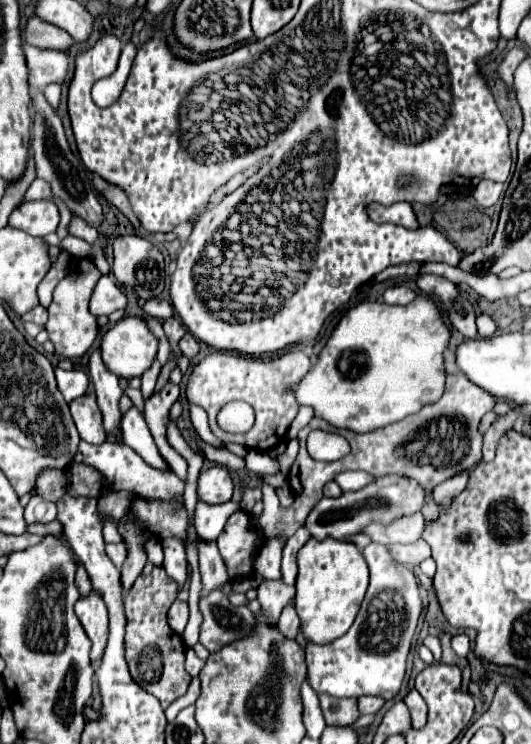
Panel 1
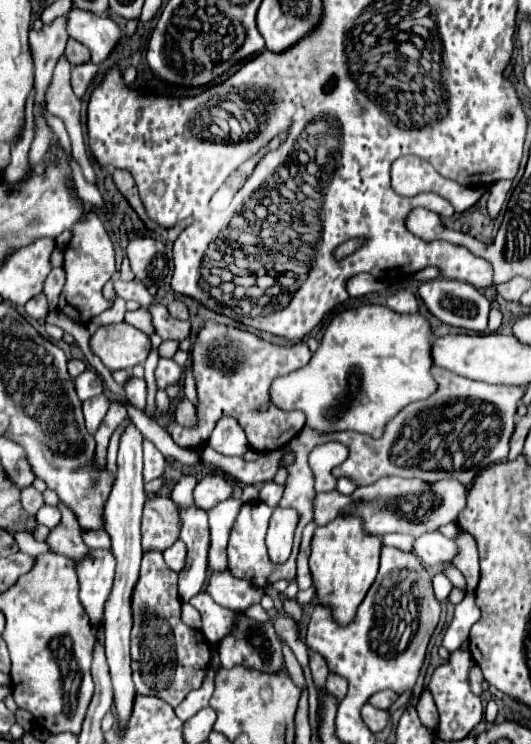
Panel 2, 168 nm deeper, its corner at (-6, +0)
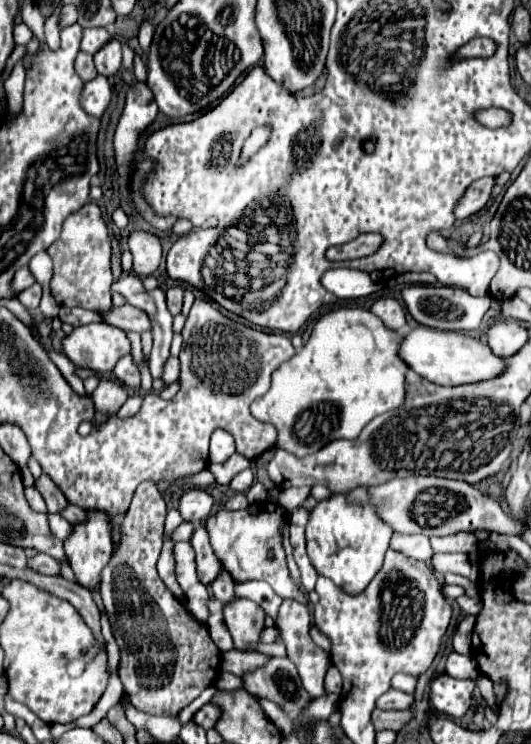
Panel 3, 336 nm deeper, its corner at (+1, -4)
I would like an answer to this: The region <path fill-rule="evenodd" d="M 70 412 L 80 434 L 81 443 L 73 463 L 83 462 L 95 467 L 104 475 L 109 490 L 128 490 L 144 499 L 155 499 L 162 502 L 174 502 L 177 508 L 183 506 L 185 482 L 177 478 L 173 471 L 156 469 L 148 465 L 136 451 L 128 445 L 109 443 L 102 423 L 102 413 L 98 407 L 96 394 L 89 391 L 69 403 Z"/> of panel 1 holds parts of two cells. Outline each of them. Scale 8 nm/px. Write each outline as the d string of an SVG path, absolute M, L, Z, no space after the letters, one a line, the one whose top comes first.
M91 390L69 403L69 408L81 441L91 445L100 445L107 441L102 413L94 391Z
M81 441L73 463L83 462L95 467L104 475L109 490L128 490L144 499L155 499L162 502L174 502L177 508L183 506L185 482L177 478L173 471L156 469L148 465L136 451L128 445L119 445L116 442L104 441L100 445L91 445Z

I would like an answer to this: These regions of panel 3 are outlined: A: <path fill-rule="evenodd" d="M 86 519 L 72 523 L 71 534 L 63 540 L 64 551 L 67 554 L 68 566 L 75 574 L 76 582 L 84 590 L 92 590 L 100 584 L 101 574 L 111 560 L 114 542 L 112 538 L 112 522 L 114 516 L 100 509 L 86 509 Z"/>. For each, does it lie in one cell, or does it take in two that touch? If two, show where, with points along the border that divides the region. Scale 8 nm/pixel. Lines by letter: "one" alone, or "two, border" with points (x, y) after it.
A: one

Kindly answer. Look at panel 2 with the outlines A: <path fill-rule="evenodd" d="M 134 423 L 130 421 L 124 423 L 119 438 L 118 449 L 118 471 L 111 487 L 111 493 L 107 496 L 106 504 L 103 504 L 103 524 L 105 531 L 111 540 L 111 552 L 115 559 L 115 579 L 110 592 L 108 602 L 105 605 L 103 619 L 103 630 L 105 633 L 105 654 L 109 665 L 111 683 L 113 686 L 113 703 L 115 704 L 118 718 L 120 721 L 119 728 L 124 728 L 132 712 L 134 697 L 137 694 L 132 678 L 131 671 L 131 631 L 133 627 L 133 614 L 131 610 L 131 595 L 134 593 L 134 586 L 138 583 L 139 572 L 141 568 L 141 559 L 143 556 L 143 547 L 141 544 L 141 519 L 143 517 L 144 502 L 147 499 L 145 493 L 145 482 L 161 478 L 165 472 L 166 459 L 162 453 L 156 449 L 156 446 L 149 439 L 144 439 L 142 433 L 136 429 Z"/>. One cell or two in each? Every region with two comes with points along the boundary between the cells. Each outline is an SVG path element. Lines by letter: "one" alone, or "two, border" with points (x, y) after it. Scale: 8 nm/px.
A: two, border (143, 438), (142, 476), (146, 480)

